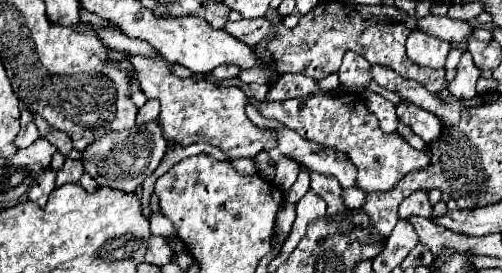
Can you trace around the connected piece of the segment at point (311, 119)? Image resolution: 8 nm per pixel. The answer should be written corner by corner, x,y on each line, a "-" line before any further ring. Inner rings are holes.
355,93
349,95
309,95
303,99
287,101
263,101
255,105
267,119
281,121
289,129
297,131
303,139
313,141
335,151
343,151
357,167
357,187
371,191
389,191
407,173
423,171
431,163
429,151
417,151
409,147
397,133
385,133
375,115
367,111
363,99

